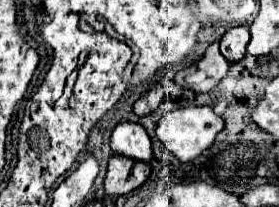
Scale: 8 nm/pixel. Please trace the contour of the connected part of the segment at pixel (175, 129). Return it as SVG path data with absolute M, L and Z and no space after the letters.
M186 106L186 108L178 108L178 110L164 114L162 120L158 122L156 134L162 140L162 144L180 162L190 162L198 158L206 148L210 148L210 144L214 142L214 138L218 136L222 128L224 128L224 120L218 114L214 114L212 106Z

